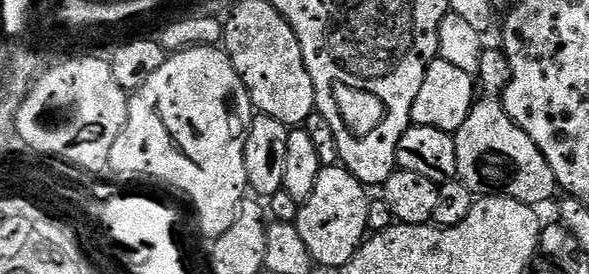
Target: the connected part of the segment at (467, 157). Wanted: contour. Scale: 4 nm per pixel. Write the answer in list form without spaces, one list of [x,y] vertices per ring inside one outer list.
[[[483,51],[476,80],[481,91],[482,88],[486,91],[486,97],[483,100],[482,97],[475,99],[474,109],[468,114],[464,126],[453,133],[458,163],[457,179],[479,197],[507,196],[516,202],[539,206],[553,198],[556,181],[552,166],[548,166],[536,142],[532,142],[532,138],[528,138],[528,134],[524,134],[524,130],[512,122],[499,99],[506,89],[509,75],[510,67],[505,52]]]

